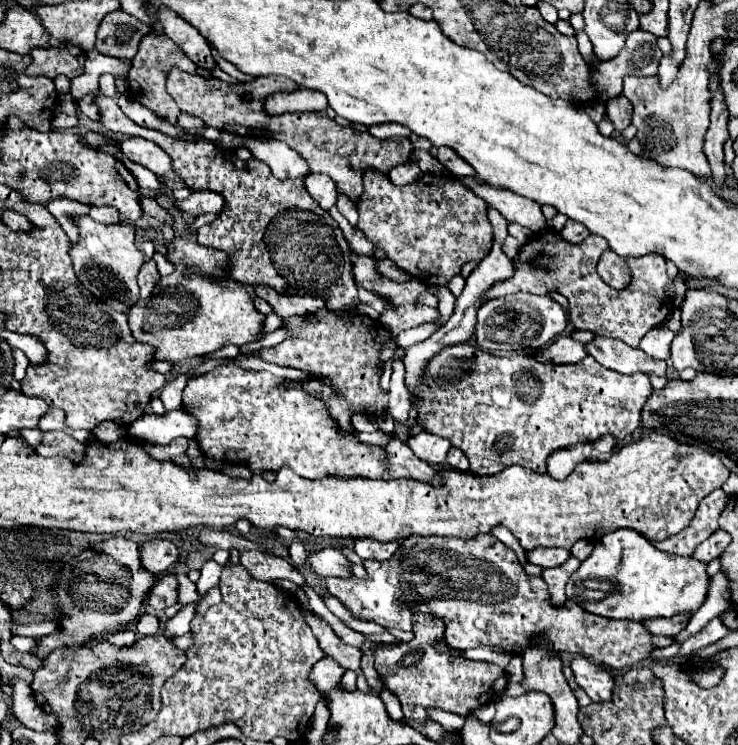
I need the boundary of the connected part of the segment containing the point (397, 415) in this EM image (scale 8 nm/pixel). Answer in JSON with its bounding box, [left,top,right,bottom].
[388,360,410,424]

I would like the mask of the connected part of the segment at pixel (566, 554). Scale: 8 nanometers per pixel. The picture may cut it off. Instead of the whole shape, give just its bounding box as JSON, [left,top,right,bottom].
[526,548,570,568]

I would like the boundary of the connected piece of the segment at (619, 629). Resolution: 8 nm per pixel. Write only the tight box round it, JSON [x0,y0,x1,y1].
[328,534,656,670]

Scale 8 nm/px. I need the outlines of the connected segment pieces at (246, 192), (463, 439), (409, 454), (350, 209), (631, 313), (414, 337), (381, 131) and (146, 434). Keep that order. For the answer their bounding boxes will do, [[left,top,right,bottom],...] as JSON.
[[100,98,358,310],[412,344,652,476],[386,436,442,484],[336,196,358,226],[488,230,670,348],[396,324,434,346],[368,124,410,140],[126,410,198,444]]

